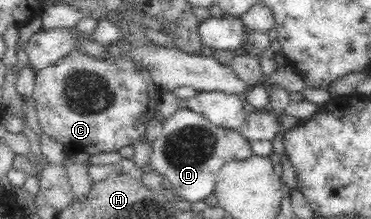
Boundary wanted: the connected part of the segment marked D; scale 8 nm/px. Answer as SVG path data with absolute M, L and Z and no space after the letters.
M182 106L171 117L162 121L162 133L151 142L148 163L157 173L166 177L172 195L196 203L213 193L216 173L222 165L234 159L246 159L252 155L250 143L242 134L209 123L198 113Z

